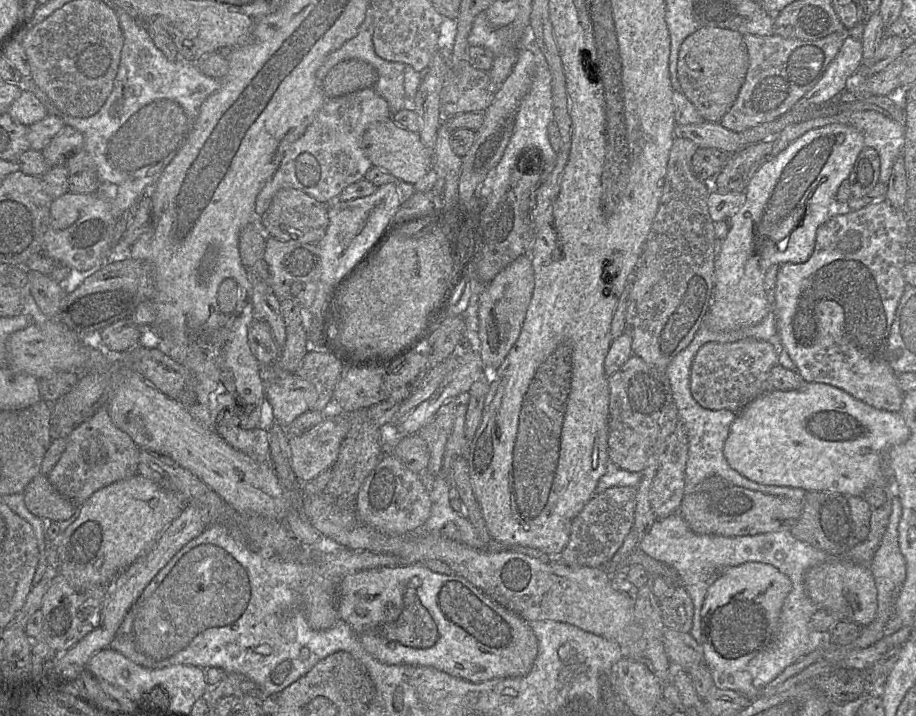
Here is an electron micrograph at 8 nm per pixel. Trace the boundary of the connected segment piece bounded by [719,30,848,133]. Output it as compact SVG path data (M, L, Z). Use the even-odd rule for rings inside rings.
M847 30L831 33L817 40L782 36L743 35L749 66L738 96L719 122L724 128L741 133L784 115L818 82L840 51Z

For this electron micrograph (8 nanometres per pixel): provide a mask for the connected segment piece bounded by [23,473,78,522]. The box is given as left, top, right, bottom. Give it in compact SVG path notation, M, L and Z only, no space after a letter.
M41 473L28 483L23 496L28 510L44 521L60 522L78 512L78 506L61 495Z

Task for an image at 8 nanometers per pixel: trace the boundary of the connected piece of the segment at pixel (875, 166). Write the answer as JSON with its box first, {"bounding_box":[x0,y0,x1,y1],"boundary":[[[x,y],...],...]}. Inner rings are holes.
{"bounding_box":[848,147,880,198],"boundary":[[[864,147],[848,177],[851,197],[862,198],[879,182],[880,157],[872,147]]]}

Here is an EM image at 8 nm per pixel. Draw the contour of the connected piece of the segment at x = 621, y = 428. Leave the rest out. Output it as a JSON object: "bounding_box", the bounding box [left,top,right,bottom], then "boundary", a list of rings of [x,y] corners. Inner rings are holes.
{"bounding_box":[608,355,675,473],"boundary":[[[632,355],[617,372],[608,377],[608,387],[609,461],[623,470],[642,473],[655,452],[664,417],[675,406],[666,371],[658,370],[639,356]]]}

